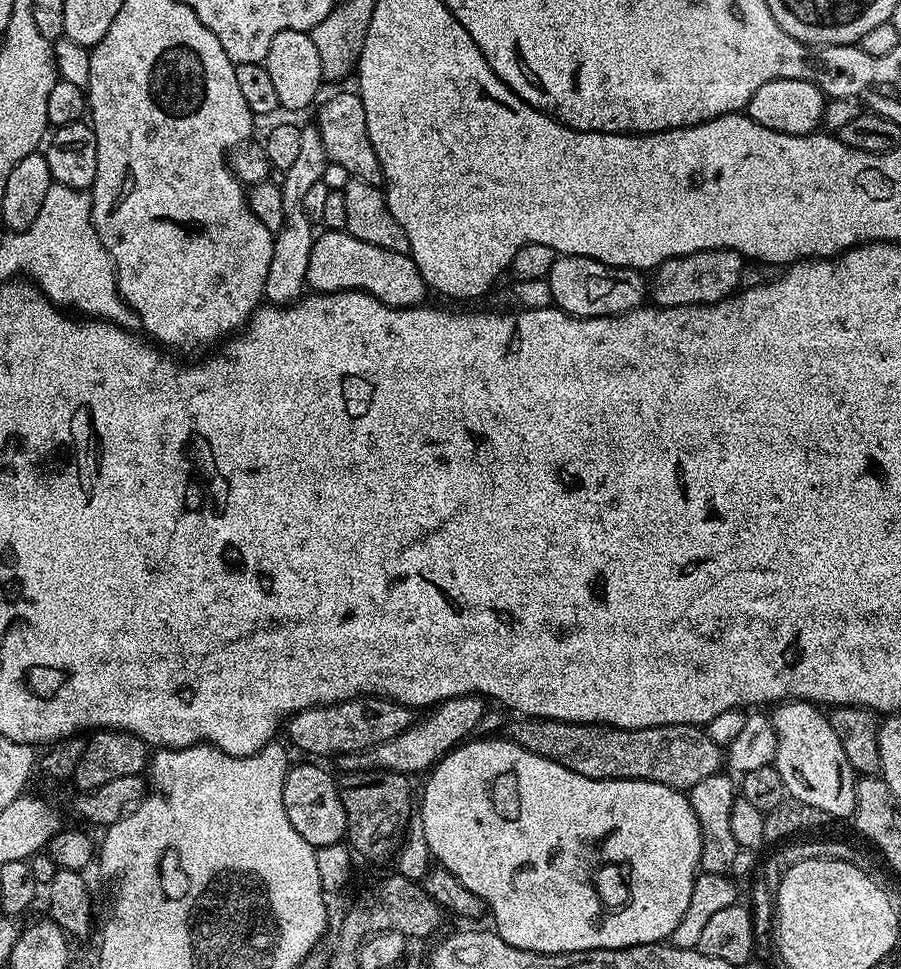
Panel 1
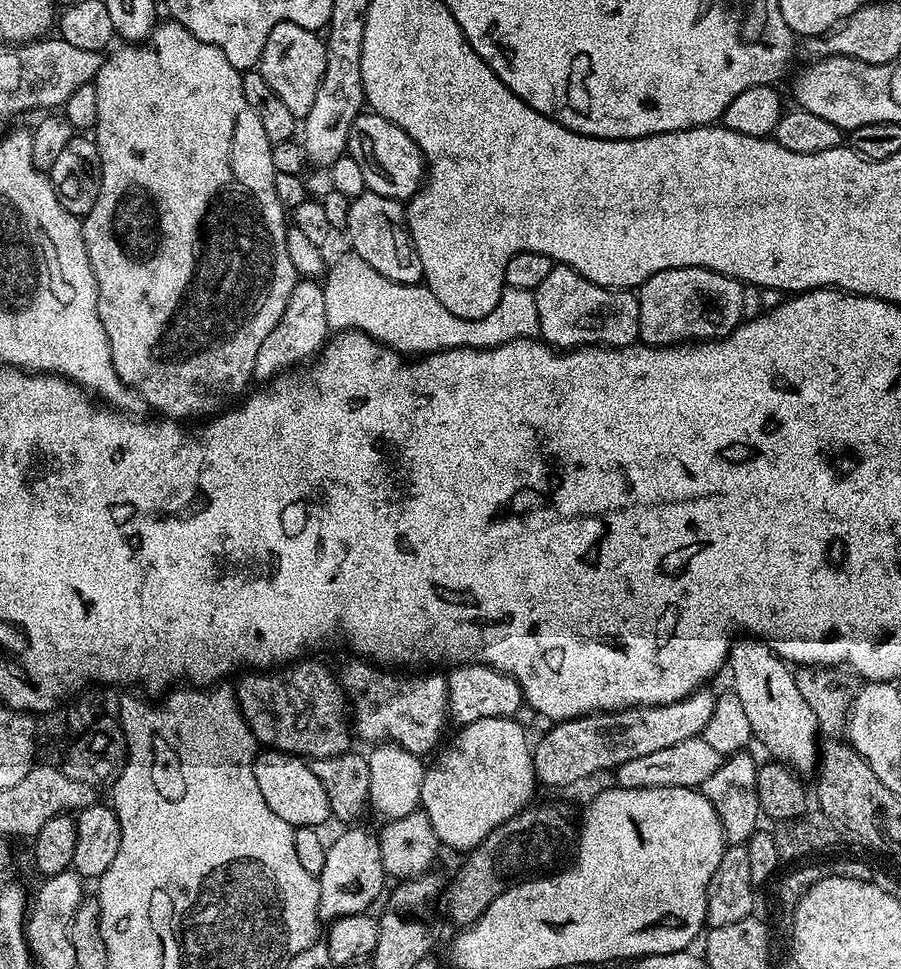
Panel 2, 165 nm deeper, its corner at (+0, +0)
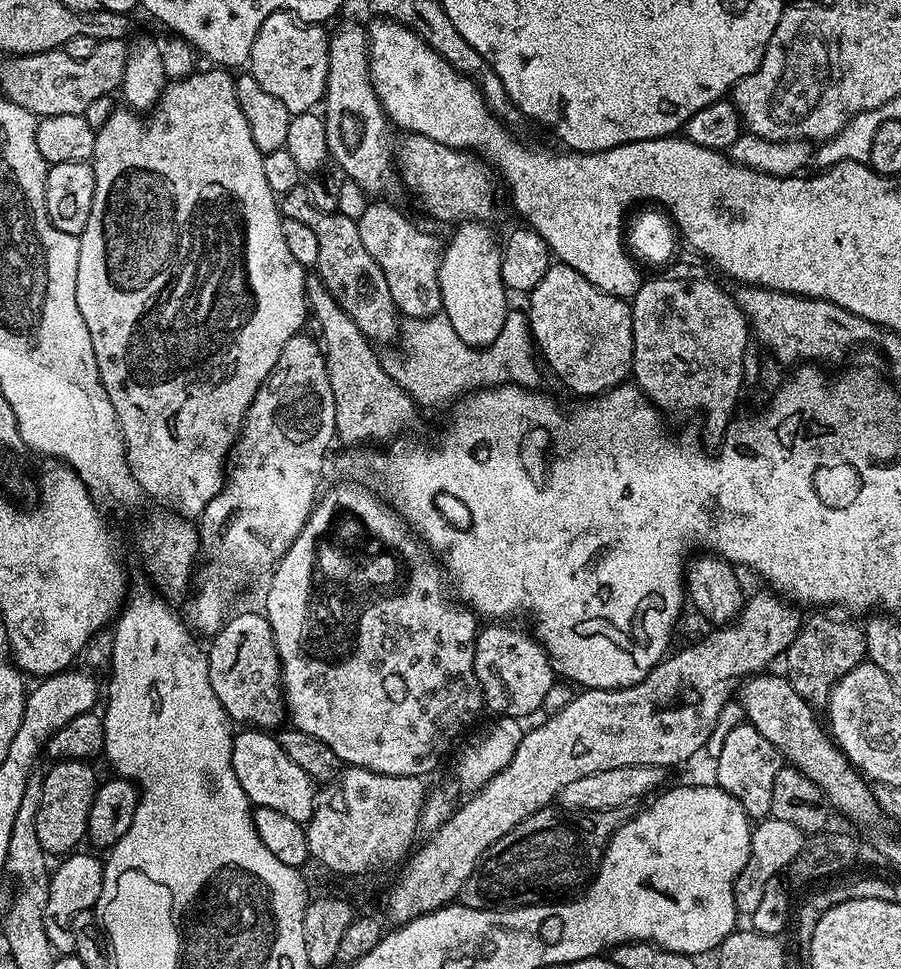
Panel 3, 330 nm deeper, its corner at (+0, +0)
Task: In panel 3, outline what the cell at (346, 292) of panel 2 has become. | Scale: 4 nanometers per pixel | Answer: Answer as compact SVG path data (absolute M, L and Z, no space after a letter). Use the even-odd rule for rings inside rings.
M521 309L505 313L498 337L483 349L474 348L458 338L454 326L443 314L426 319L405 319L400 328L401 342L401 352L385 355L381 364L390 378L421 407L454 400L455 396L481 387L511 384L534 390L540 382L535 341L527 313Z

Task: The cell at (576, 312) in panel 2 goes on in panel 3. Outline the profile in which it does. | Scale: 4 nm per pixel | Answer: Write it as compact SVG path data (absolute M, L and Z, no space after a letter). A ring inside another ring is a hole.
M559 262L549 264L546 274L542 274L542 282L538 282L538 286L534 286L534 290L527 293L526 313L529 326L532 330L532 339L535 341L535 347L538 349L539 355L542 357L543 363L548 363L552 367L552 372L569 388L572 392L577 392L580 398L595 398L610 389L623 385L624 379L629 379L632 371L632 351L634 350L634 326L632 325L632 305L627 299L615 296L614 294L606 294L602 290L598 290L598 286L594 286L590 282L586 282L586 278L582 278L582 274L578 274L578 270L574 270L570 266Z

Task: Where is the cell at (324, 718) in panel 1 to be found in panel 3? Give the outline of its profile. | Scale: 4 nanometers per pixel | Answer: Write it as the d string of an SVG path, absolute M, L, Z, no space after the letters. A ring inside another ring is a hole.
M260 610L229 615L209 644L212 645L207 645L206 651L210 686L214 686L214 694L218 694L224 713L240 726L248 725L256 730L279 729L286 720L286 705L280 685L282 669L276 635L268 624L268 617Z

